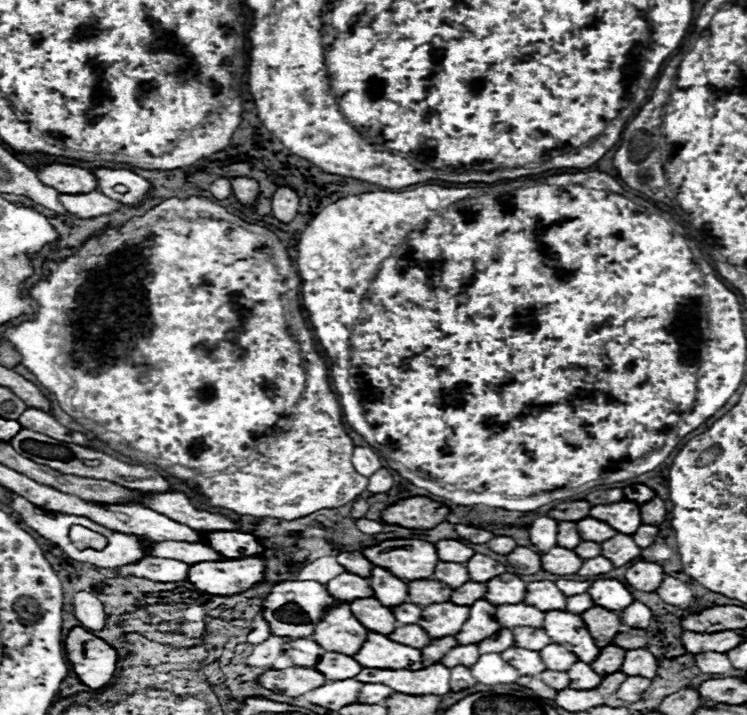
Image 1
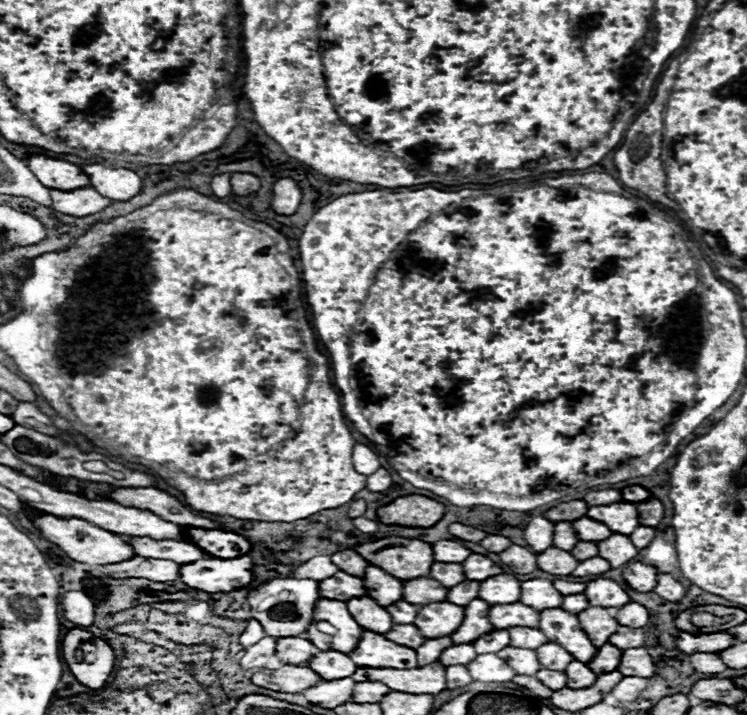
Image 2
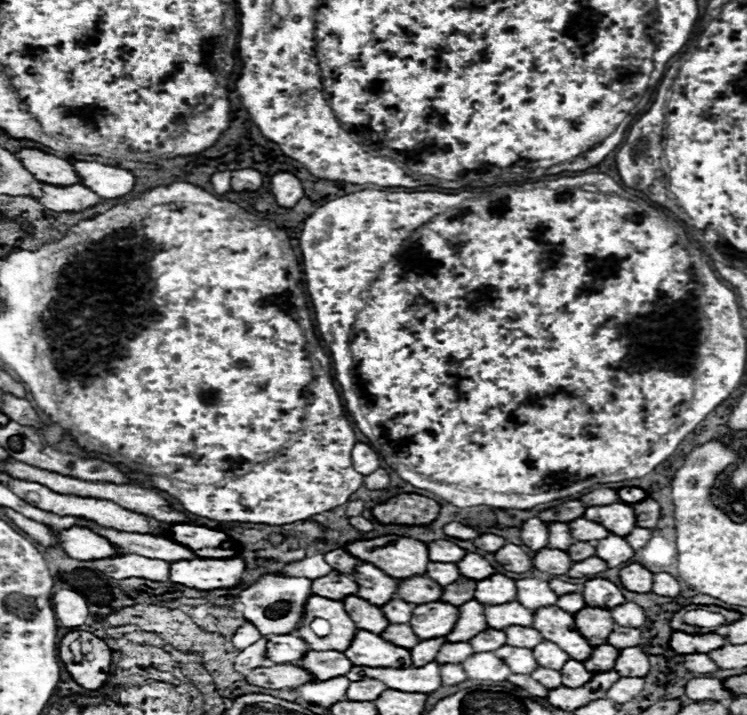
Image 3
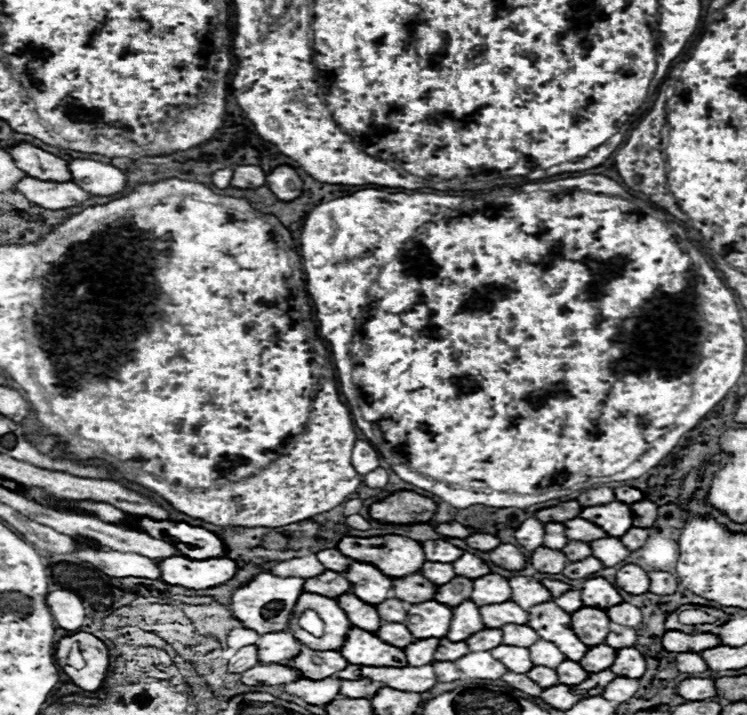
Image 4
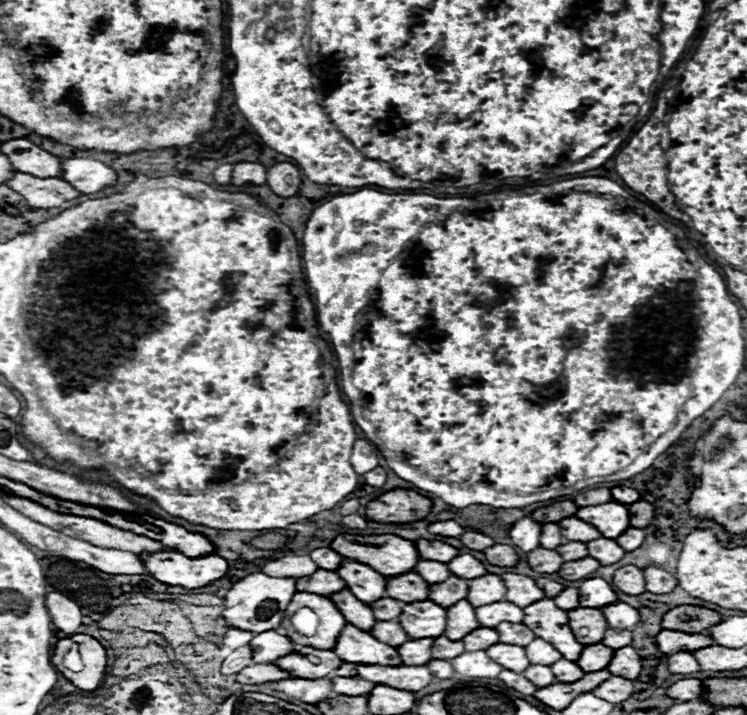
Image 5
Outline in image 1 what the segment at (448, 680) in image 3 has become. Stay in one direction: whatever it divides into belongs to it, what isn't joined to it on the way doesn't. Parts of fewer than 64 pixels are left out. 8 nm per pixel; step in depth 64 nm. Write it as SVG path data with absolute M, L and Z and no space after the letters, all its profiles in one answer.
M456 666L452 668L450 672L450 684L452 684L452 692L460 692L460 690L466 690L466 688L472 688L476 684L470 668L466 666Z

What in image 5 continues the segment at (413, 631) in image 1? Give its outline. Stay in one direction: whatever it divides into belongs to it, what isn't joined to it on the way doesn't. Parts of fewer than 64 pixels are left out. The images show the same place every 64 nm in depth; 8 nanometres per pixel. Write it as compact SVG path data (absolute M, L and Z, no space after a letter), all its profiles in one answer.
M380 620L380 622L374 624L374 628L372 628L370 632L372 632L372 636L376 636L378 640L384 640L384 644L392 644L392 647L400 646L400 644L412 640L412 638L404 632L404 628L402 628L398 622L394 622L394 620L390 620L390 622L382 622L382 620Z

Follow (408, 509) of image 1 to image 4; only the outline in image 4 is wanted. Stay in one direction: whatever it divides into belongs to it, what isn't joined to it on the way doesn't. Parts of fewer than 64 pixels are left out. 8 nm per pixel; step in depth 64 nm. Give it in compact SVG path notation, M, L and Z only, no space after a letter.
M394 492L370 506L370 518L384 524L422 524L436 514L436 502L416 492Z

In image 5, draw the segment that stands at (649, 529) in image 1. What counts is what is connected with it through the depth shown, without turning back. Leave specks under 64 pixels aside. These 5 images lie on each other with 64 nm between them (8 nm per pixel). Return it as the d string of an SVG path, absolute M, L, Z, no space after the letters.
M628 528L628 532L624 532L624 536L618 536L616 542L626 550L626 552L632 552L636 548L642 546L646 538L646 532L642 528Z

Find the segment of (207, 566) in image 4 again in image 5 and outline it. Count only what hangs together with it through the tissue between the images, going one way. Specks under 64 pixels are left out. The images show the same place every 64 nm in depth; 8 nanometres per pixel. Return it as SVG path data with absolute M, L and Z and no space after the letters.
M180 552L140 554L152 576L170 586L204 588L228 574L230 566L220 556L188 558Z

